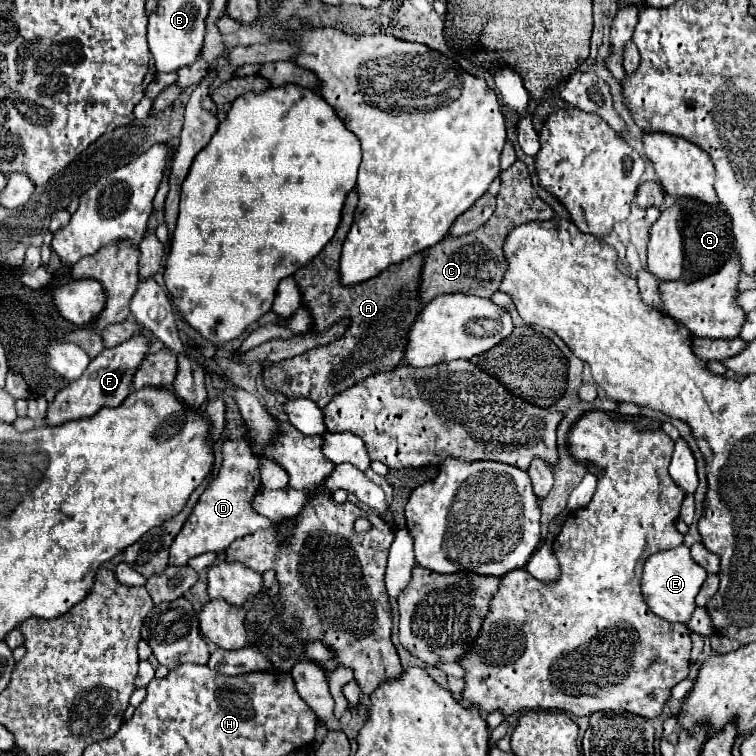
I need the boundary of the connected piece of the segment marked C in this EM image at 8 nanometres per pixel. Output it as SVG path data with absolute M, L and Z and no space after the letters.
M516 160L510 168L502 170L500 182L502 182L502 188L496 196L498 206L492 218L484 226L460 238L446 236L444 240L428 248L426 252L428 256L424 258L422 284L420 284L420 298L424 300L424 304L428 304L432 298L440 294L450 294L450 292L490 298L494 292L500 290L504 272L508 270L508 260L504 256L504 240L508 232L512 232L512 228L526 224L530 220L550 220L554 216L554 210L548 204L544 204L540 196L536 196L528 166L522 160Z

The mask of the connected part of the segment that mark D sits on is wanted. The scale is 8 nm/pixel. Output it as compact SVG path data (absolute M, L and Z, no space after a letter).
M228 440L222 446L224 462L216 480L204 490L198 504L194 506L190 518L174 538L170 546L170 564L188 566L188 562L204 552L224 552L236 538L256 532L258 528L274 526L264 516L256 514L250 506L254 494L260 488L260 468L258 460L246 440Z

